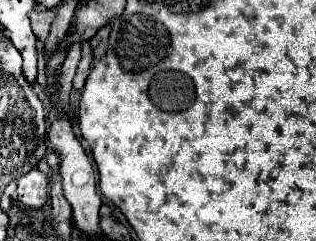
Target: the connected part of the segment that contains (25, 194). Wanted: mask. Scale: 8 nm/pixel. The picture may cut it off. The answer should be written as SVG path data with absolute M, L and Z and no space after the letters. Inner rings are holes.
M39 169L29 171L25 177L17 181L19 205L27 209L41 209L47 201L47 185L49 185L49 179Z

